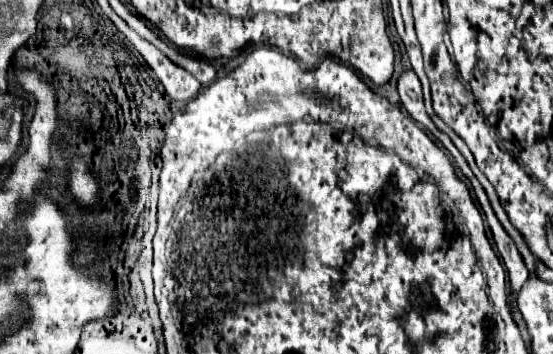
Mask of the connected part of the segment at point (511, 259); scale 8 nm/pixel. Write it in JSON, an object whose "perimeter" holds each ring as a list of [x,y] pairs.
{"perimeter":[[[479,200],[479,204],[481,204],[483,212],[485,212],[485,218],[487,218],[487,222],[489,222],[489,228],[491,228],[491,232],[493,232],[493,238],[495,238],[495,244],[497,244],[497,250],[499,250],[503,262],[505,262],[507,272],[509,272],[511,292],[517,294],[517,292],[523,288],[523,284],[527,282],[529,272],[527,272],[527,268],[525,268],[525,264],[523,264],[523,260],[521,260],[521,256],[519,256],[519,252],[517,252],[513,240],[507,236],[507,232],[505,232],[503,226],[499,224],[497,216],[493,214],[489,200]]]}

